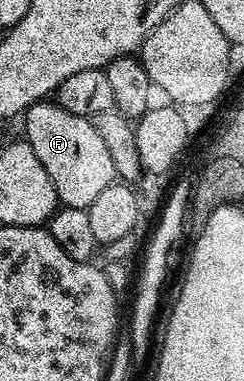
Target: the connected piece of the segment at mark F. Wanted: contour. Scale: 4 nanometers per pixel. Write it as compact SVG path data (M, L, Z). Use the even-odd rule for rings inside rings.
M46 99L36 101L26 109L24 121L24 140L28 141L31 151L35 151L39 163L43 163L43 171L51 175L51 183L62 206L88 210L89 205L95 203L95 198L106 187L114 184L111 155L90 118L71 115L71 111L67 111L62 105Z

